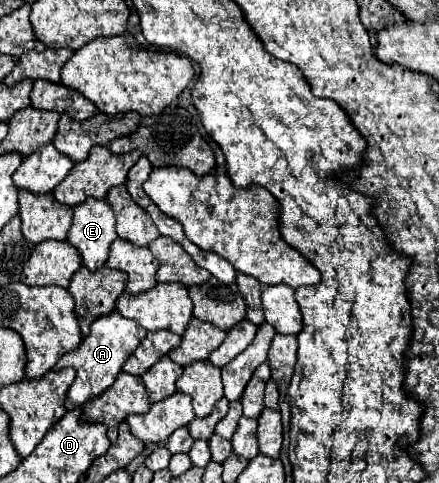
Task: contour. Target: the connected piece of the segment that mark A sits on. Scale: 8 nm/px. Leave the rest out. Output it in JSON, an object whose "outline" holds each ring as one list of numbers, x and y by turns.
{"outline":[[116,310,110,316,100,316,98,320,94,320,90,336,86,336,82,340,82,344,64,354,58,364,54,366,54,370,62,370,66,366,72,366,76,370,76,378,68,390,68,398,66,398,66,408,74,410,84,406,88,400,100,396,104,390,108,390,116,376,122,372,124,362,130,358,130,354,140,346,140,342,146,338,146,330,134,322,134,320,126,320,122,314,118,314]]}

